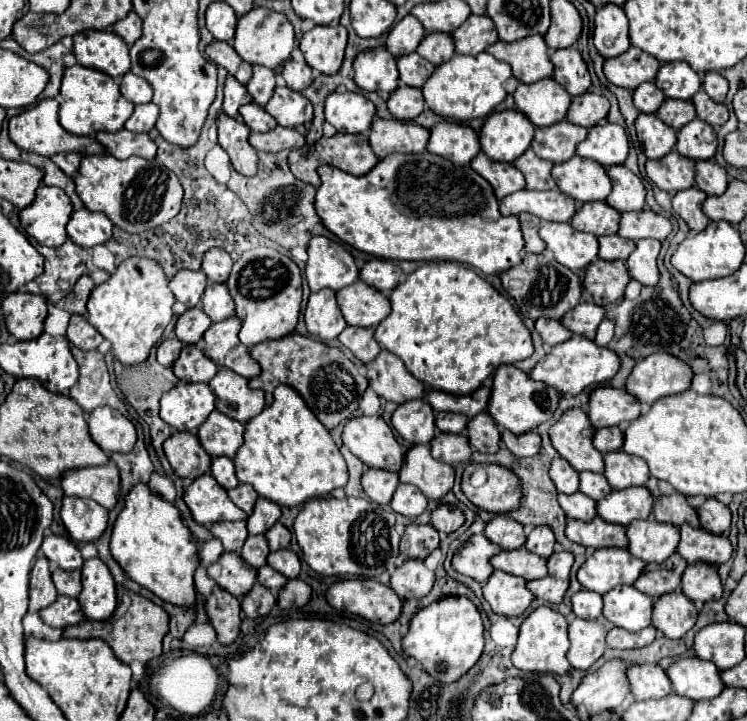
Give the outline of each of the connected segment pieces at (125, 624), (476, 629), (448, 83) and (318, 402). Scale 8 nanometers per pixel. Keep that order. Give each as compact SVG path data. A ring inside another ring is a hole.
M118 590L118 606L110 620L104 622L82 622L78 626L70 626L64 630L64 638L102 638L110 644L116 658L120 658L124 664L130 662L150 662L162 654L162 640L168 634L168 614L162 606L156 606L152 600L128 590Z
M448 596L448 598L442 598L438 602L432 602L430 606L418 610L414 614L414 618L410 620L410 626L408 626L408 634L402 638L402 650L404 654L416 658L422 668L432 676L432 678L438 678L438 682L454 682L458 680L460 676L464 676L480 658L482 654L482 648L484 648L484 626L482 626L482 618L480 618L480 612L478 608L466 598L466 596Z
M482 52L478 56L454 54L448 62L440 64L434 74L422 86L428 108L450 120L472 120L488 116L506 98L506 80L512 76L510 64L496 60L492 54Z
M288 334L280 340L260 342L250 352L252 358L262 366L262 374L252 378L248 384L266 392L266 406L272 402L272 390L278 384L292 386L328 430L336 428L344 420L344 416L350 418L356 412L360 398L368 388L366 378L360 376L358 368L342 354L342 350L330 348L310 336Z

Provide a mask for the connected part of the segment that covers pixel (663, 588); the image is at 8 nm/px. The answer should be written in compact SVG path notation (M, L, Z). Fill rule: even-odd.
M676 552L666 562L658 566L648 566L634 582L634 588L648 594L650 598L658 598L666 592L674 592L680 586L680 578L686 566L688 566L686 560Z

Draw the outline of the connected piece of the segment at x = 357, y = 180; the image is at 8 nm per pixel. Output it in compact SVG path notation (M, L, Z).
M388 154L366 176L352 176L334 166L318 166L320 186L316 214L322 224L348 246L386 260L452 260L474 266L484 274L504 272L524 258L524 240L516 216L502 216L492 186L470 166L454 166L446 158L420 154Z

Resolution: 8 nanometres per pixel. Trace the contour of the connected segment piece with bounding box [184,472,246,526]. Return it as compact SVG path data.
M210 472L196 478L184 488L184 502L198 524L210 526L222 520L246 520L246 514L234 506L226 490L214 480Z

